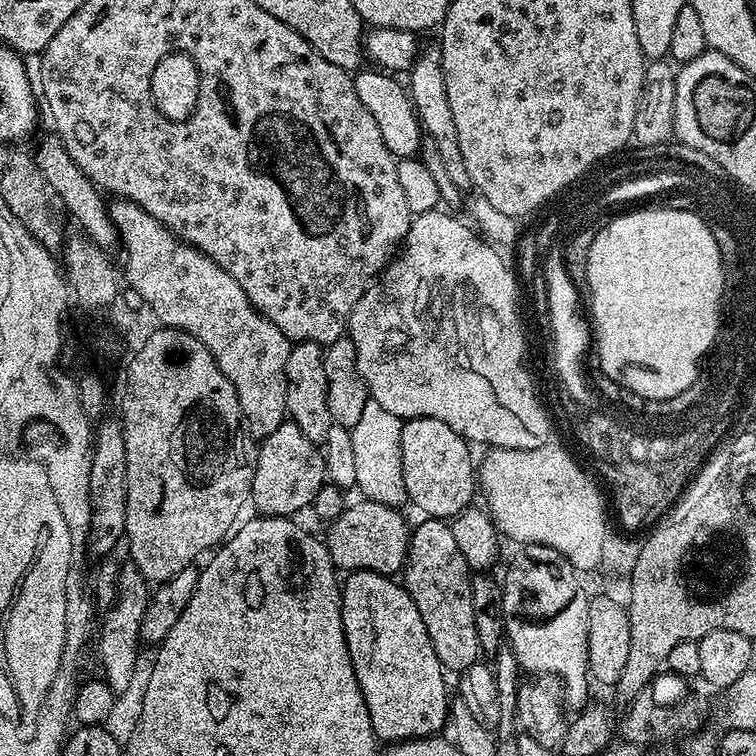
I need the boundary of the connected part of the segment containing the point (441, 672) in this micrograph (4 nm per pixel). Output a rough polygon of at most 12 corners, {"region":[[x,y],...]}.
{"region":[[347,573],[346,646],[377,741],[443,733],[446,669],[403,583]]}

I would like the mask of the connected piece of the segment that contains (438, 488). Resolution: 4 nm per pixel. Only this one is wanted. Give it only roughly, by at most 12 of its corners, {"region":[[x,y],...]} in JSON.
{"region":[[438,418],[404,421],[402,478],[425,517],[473,503],[469,441]]}

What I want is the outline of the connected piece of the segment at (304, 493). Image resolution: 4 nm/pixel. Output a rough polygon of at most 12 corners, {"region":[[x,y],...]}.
{"region":[[285,422],[259,441],[251,503],[295,517],[326,482],[321,449]]}

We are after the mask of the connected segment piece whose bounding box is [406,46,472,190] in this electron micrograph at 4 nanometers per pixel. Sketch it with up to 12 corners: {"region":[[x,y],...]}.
{"region":[[439,47],[419,53],[406,84],[450,182],[472,188]]}

